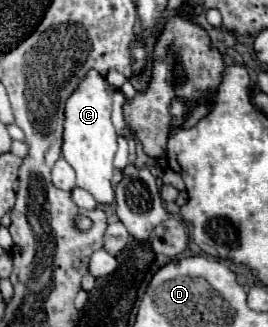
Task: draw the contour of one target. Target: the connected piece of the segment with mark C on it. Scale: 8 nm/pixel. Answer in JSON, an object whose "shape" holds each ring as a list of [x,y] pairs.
{"shape":[[[90,71],[66,103],[62,155],[74,167],[78,187],[86,189],[102,205],[114,203],[114,189],[112,189],[114,165],[112,161],[116,153],[118,135],[114,131],[110,113],[112,113],[112,89],[98,71]]]}

